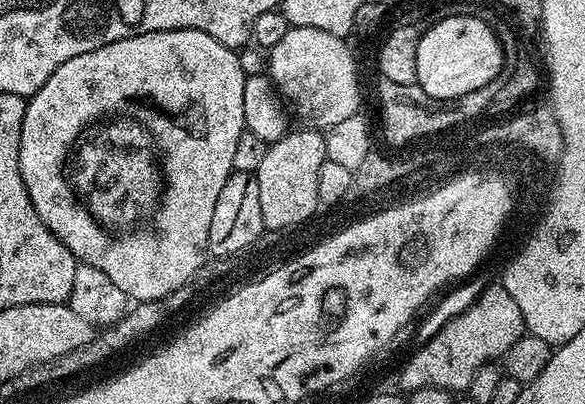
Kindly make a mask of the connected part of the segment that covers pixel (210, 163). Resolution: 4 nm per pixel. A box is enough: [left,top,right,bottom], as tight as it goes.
[20,29,248,301]

